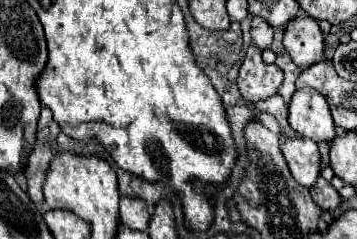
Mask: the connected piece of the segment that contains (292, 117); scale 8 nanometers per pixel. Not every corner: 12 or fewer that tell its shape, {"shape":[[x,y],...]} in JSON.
{"shape":[[310,87],[294,91],[288,121],[300,137],[334,139],[326,99]]}

